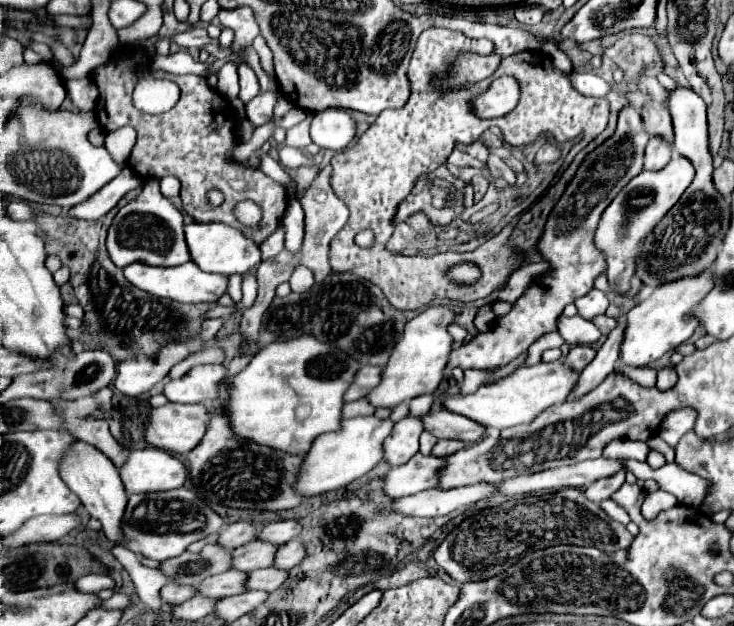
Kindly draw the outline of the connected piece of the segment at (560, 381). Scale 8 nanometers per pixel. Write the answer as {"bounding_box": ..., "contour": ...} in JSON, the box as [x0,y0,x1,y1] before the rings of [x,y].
{"bounding_box":[441,361,575,431],"contour":[[[561,361],[537,363],[533,367],[515,369],[515,373],[509,373],[499,381],[491,381],[491,385],[481,385],[475,393],[443,395],[441,405],[451,413],[459,413],[463,417],[469,417],[471,421],[479,421],[479,425],[487,425],[487,429],[501,431],[507,427],[529,423],[547,407],[567,401],[573,383],[575,383],[575,373],[569,367],[565,367]]]}

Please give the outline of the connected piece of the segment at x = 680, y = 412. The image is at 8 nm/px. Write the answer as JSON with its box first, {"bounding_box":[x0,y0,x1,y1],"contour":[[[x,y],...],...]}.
{"bounding_box":[659,409,695,447],"contour":[[[677,409],[667,413],[667,417],[663,417],[661,427],[659,427],[659,437],[663,441],[667,441],[671,447],[677,445],[677,441],[695,427],[695,409]]]}

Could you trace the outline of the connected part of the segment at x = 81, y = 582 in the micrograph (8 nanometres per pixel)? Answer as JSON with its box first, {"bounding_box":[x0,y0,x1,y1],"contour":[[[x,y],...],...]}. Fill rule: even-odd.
{"bounding_box":[75,573,115,593],"contour":[[[91,573],[91,575],[85,575],[85,577],[75,581],[75,589],[83,591],[83,593],[95,593],[101,589],[111,589],[113,585],[115,583],[109,575],[99,575],[99,573]]]}

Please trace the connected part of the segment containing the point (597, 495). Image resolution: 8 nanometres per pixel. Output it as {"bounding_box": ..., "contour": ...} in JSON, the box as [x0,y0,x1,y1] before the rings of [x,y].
{"bounding_box":[585,473,625,503],"contour":[[[615,473],[615,477],[603,477],[595,483],[591,483],[587,489],[585,489],[585,497],[589,501],[595,501],[595,503],[601,503],[605,499],[609,499],[621,485],[625,483],[625,473]]]}

